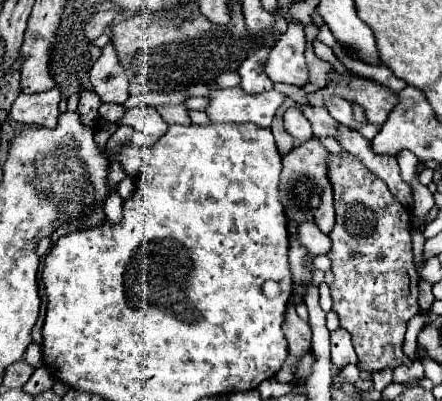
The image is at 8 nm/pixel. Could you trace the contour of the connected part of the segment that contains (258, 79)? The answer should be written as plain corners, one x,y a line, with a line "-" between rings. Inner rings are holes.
259,48
255,54
251,54
239,68
241,74
240,87
249,94
259,94
259,92
267,92
273,88
273,82
265,76
263,72
263,64
269,56
267,48

